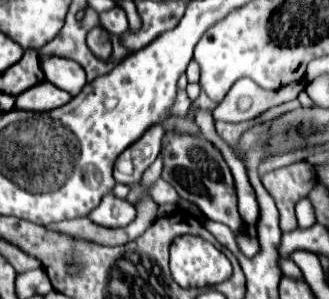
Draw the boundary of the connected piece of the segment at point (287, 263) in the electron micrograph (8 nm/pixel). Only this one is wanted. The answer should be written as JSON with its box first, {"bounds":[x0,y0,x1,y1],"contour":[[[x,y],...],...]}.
{"bounds":[278,259,304,281],"contour":[[[278,259],[278,267],[280,267],[280,271],[282,271],[284,277],[292,277],[296,281],[304,281],[302,271],[298,269],[298,265],[292,259]]]}

